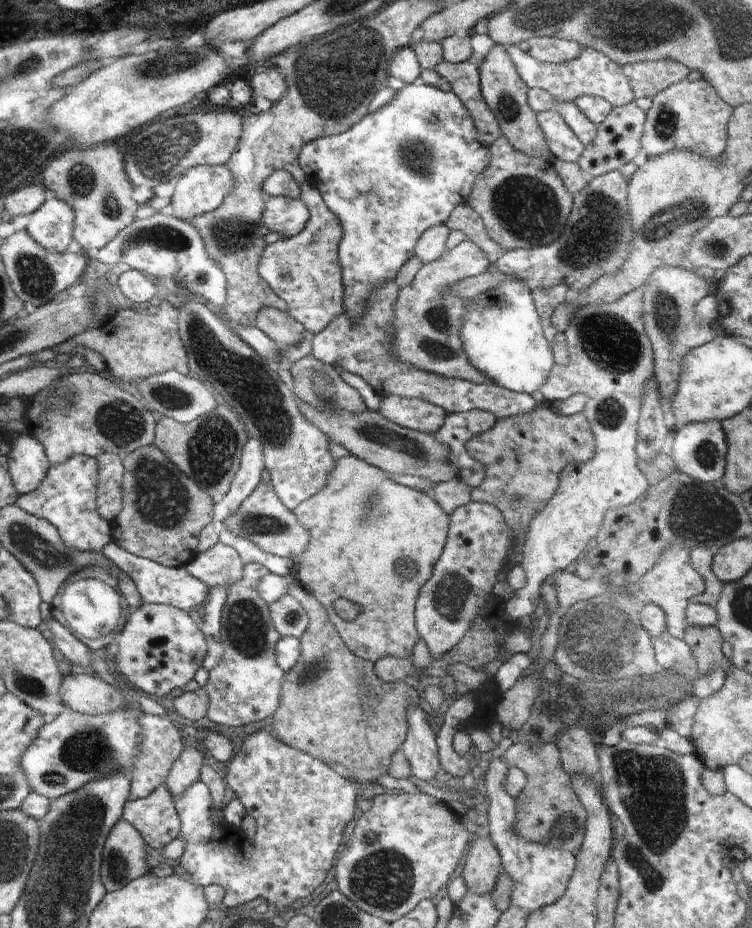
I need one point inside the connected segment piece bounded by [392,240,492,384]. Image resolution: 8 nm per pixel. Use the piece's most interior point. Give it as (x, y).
(426, 321)

